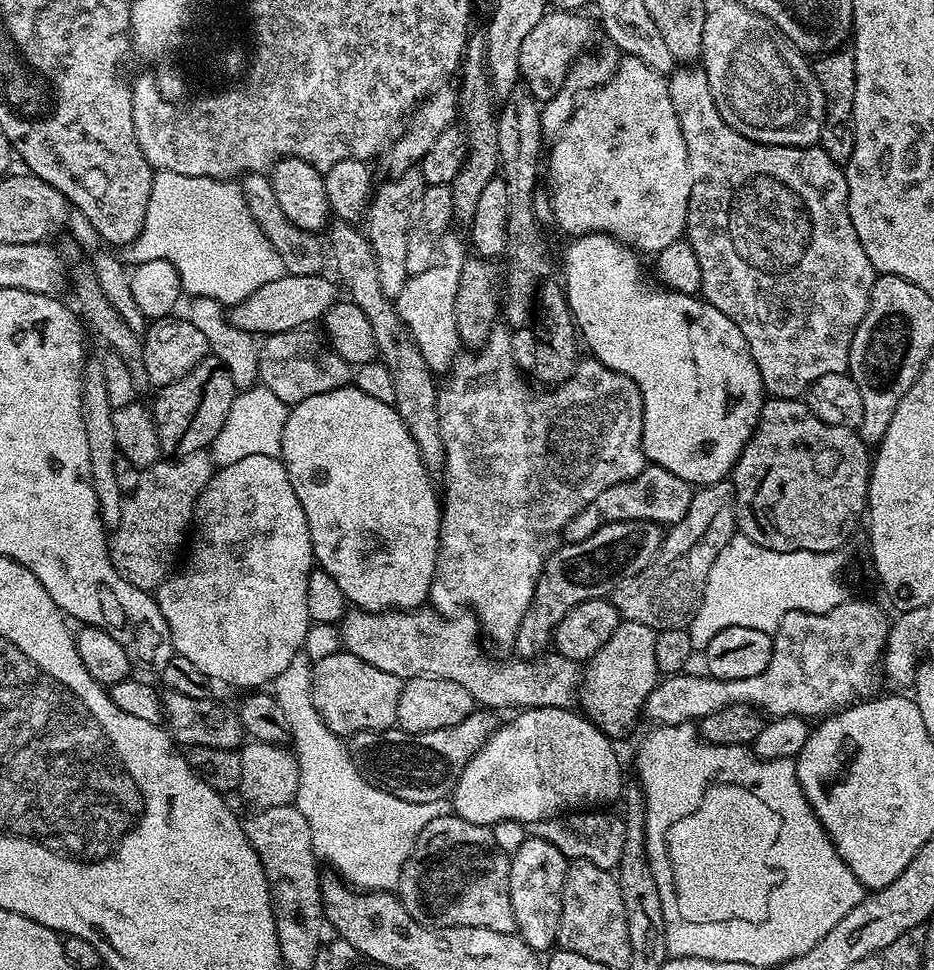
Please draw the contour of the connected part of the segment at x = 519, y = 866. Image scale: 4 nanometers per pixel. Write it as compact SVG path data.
M535 838L524 840L522 846L511 853L510 906L514 906L516 932L535 952L547 953L556 944L558 922L562 918L562 890L569 863L558 846L550 846L550 842Z

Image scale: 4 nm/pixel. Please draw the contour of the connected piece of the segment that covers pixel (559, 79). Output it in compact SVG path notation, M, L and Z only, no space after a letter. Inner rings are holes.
M549 10L542 22L530 30L526 42L522 42L520 75L523 83L532 91L534 98L545 102L554 98L562 90L564 79L572 65L585 55L588 43L594 36L593 24L576 10Z

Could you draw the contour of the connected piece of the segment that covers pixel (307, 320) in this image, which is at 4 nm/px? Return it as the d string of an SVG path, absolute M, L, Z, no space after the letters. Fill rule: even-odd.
M324 274L315 276L290 276L274 278L274 282L266 282L254 294L250 294L242 302L231 305L227 309L228 320L238 330L246 330L253 334L271 334L285 332L295 328L307 328L323 321L328 310L338 300L337 285L324 277Z

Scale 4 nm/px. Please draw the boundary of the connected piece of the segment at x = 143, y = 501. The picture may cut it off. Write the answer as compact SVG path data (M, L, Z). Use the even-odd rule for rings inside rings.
M207 451L164 458L159 464L143 469L137 488L123 497L118 526L110 532L112 565L130 586L155 593L163 580L172 575L188 524L190 528L194 520L196 500L210 482L213 471L212 458Z

